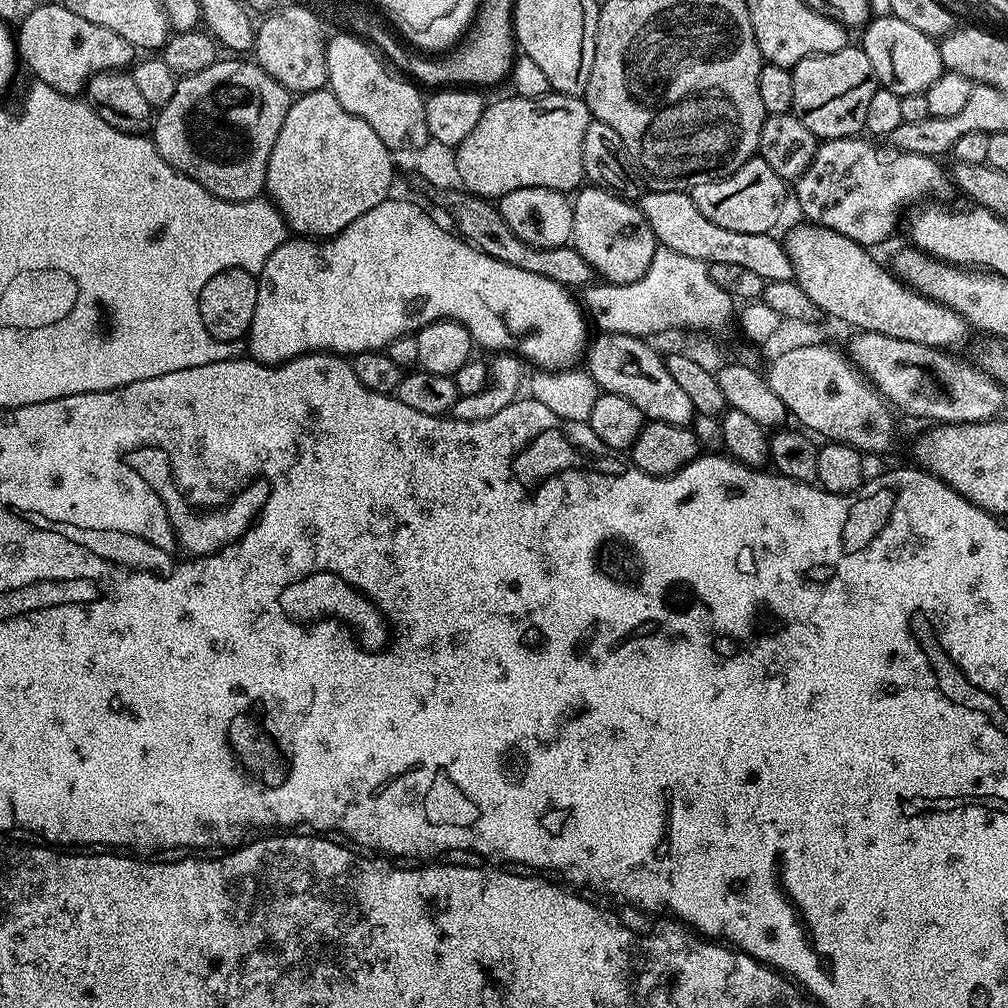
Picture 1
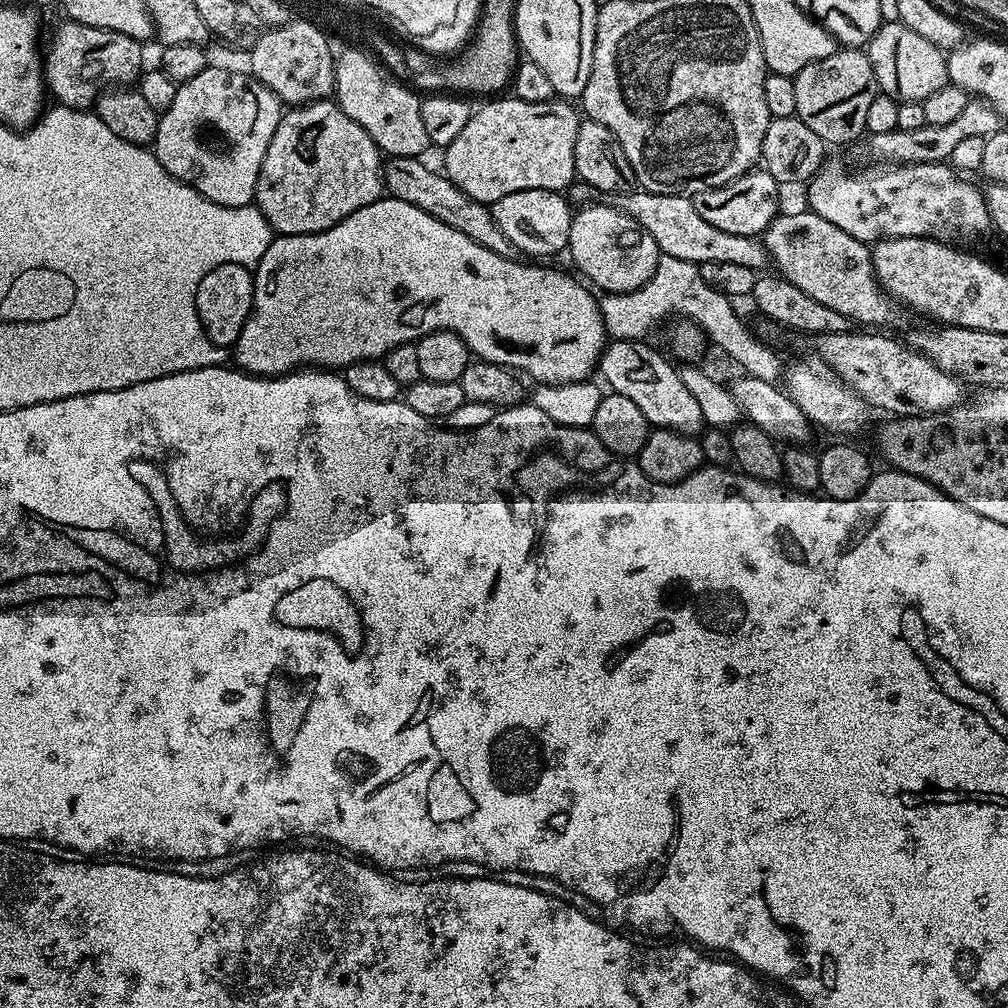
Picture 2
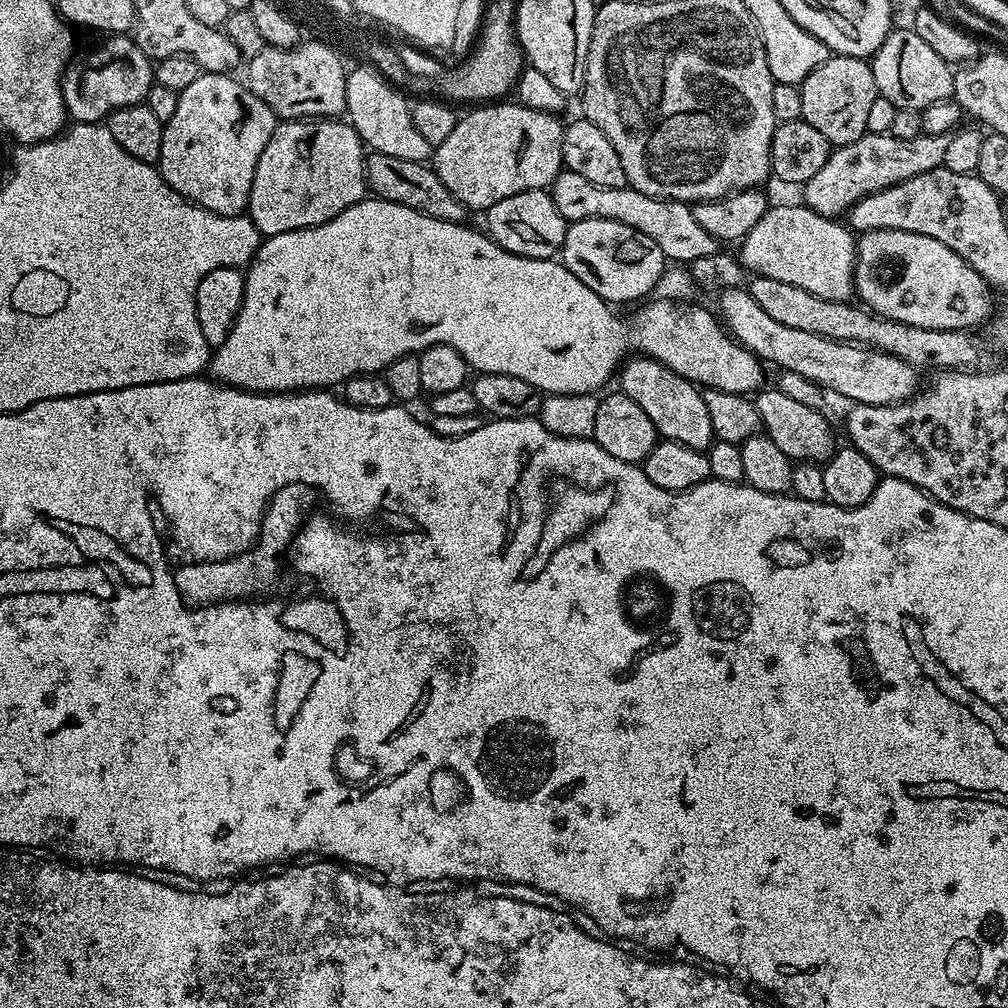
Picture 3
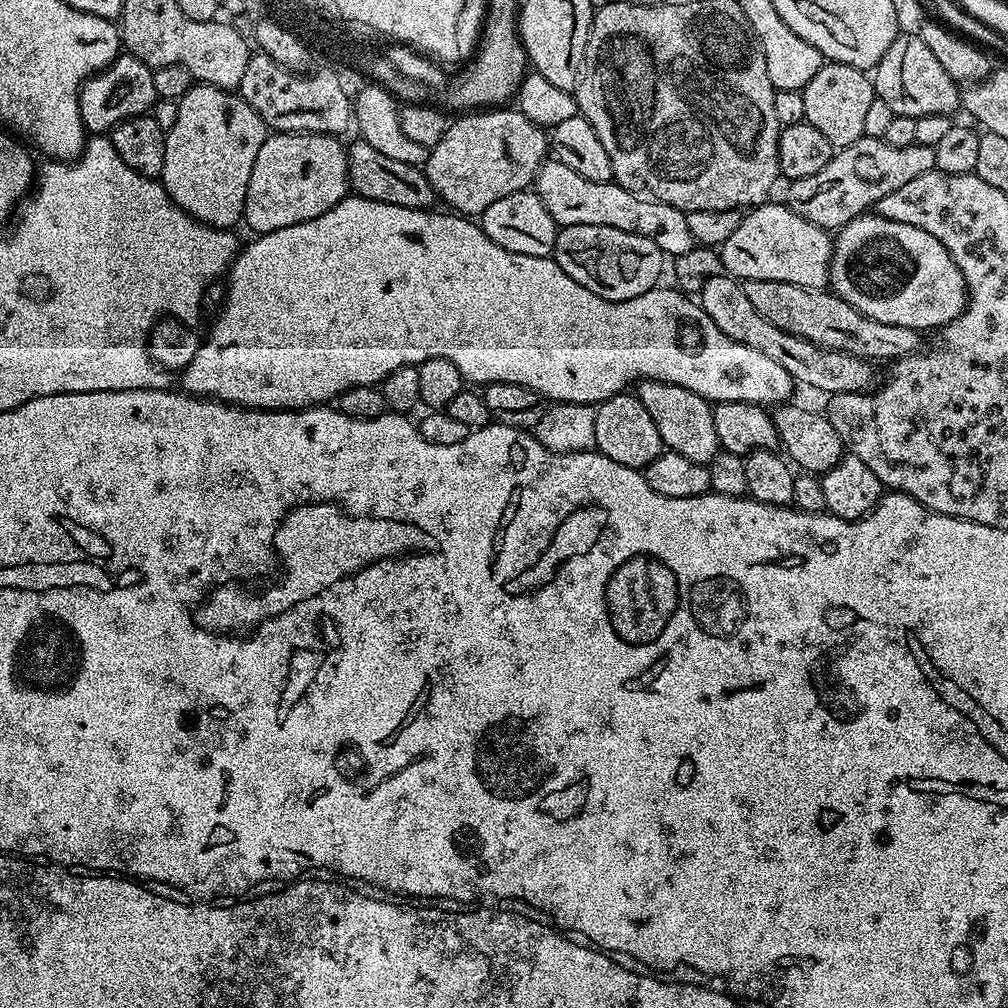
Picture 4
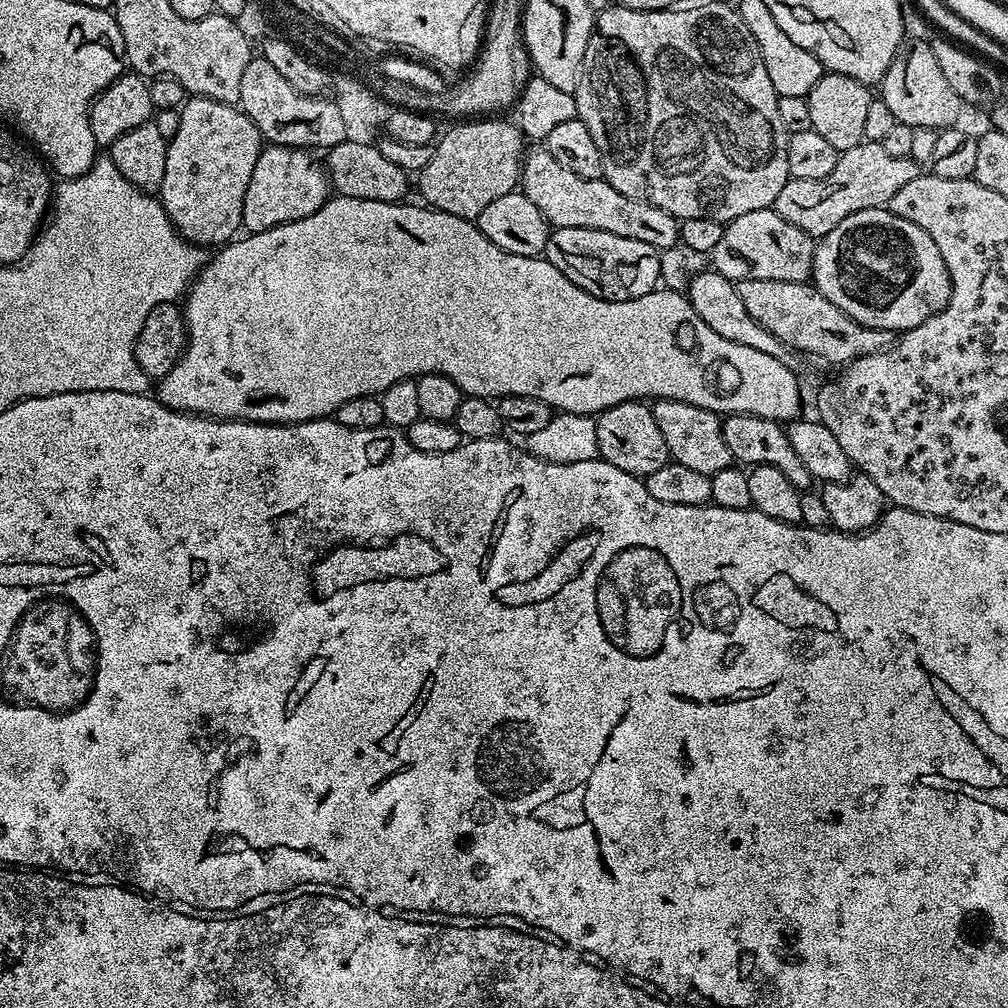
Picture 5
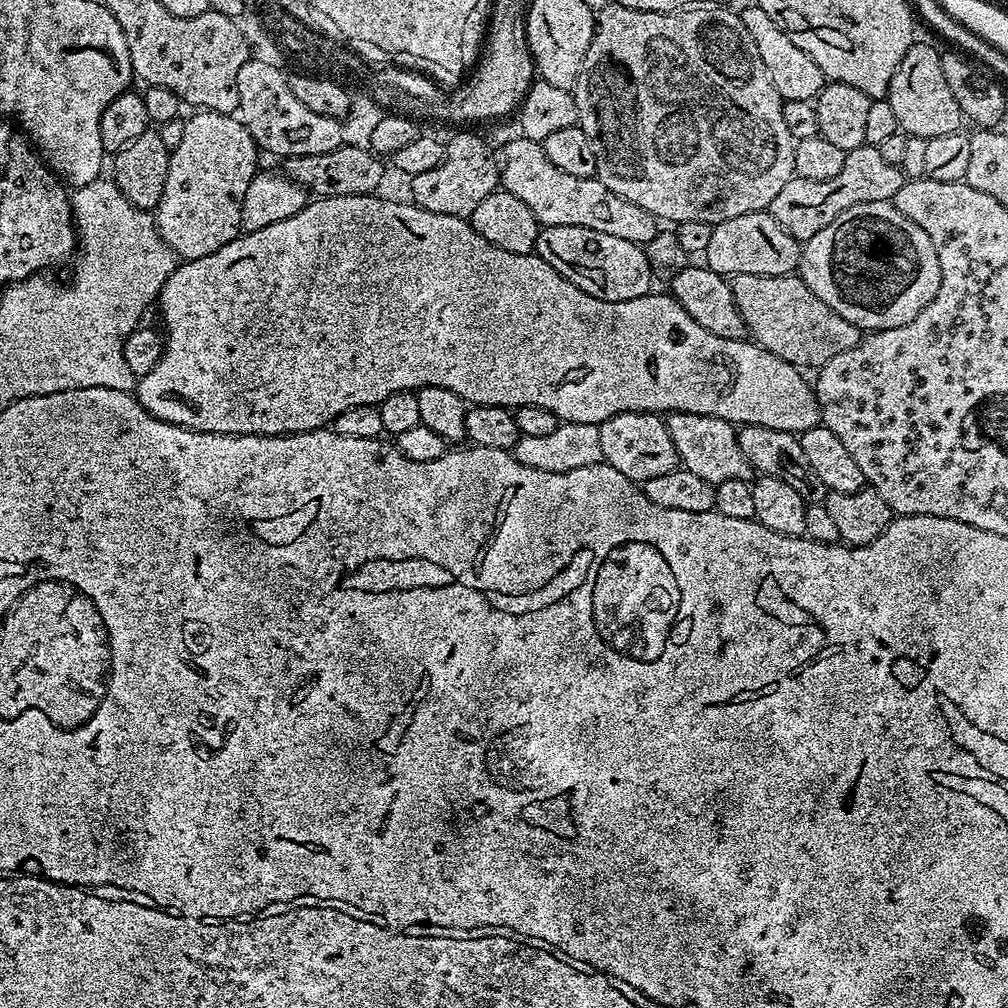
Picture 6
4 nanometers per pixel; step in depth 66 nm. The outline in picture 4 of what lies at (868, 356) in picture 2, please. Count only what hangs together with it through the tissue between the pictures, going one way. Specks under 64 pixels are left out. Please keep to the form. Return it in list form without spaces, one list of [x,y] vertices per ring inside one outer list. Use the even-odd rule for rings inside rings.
[[[725,274],[707,280],[699,290],[698,303],[714,322],[714,326],[722,330],[722,334],[778,362],[778,366],[782,366],[782,370],[786,370],[786,374],[790,374],[797,385],[805,384],[808,388],[817,388],[820,392],[828,392],[827,394],[866,392],[873,387],[873,365],[869,361],[845,352],[819,348],[814,342],[806,342],[806,338],[798,338],[786,330],[778,330],[774,322],[766,322],[766,318],[762,318],[758,310],[754,310],[750,298],[746,298],[743,283],[734,276]]]

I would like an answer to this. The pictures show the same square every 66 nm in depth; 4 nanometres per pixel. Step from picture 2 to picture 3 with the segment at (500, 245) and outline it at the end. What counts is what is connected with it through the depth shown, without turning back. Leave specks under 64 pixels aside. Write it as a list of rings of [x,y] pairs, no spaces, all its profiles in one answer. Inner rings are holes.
[[[372,152],[364,165],[364,175],[371,195],[378,200],[389,200],[395,204],[410,206],[410,210],[425,212],[430,218],[442,218],[455,224],[465,223],[466,209],[446,186],[442,186],[442,178],[427,163],[406,162],[402,158],[390,158],[390,154]]]

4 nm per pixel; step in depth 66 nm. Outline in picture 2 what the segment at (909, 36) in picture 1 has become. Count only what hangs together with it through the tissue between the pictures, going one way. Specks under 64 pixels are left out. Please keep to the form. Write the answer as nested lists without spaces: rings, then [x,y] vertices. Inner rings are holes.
[[[899,22],[891,23],[881,23],[866,45],[879,91],[885,96],[893,96],[897,102],[930,98],[934,90],[948,83],[945,53],[938,46],[926,42],[926,38],[914,34],[914,30],[910,30],[906,25]]]

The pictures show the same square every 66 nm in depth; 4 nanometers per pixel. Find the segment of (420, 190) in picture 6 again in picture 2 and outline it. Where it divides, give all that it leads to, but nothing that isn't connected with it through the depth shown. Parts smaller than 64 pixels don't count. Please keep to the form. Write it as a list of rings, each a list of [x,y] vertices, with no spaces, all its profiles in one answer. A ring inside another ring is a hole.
[[[492,98],[489,104],[477,107],[472,116],[462,126],[458,138],[443,149],[443,175],[448,177],[462,194],[470,194],[478,202],[489,206],[496,204],[498,198],[514,194],[518,190],[550,190],[563,193],[577,179],[574,166],[574,138],[578,132],[582,116],[571,108],[564,98],[553,98],[546,102],[522,102],[515,98]]]

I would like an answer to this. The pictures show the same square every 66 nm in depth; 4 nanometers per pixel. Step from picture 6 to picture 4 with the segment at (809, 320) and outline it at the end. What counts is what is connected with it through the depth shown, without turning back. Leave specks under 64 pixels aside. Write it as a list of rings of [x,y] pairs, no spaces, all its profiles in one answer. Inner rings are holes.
[[[745,280],[743,286],[746,298],[750,298],[754,310],[758,310],[758,314],[762,314],[766,322],[774,322],[778,330],[786,330],[798,338],[806,338],[806,342],[814,342],[819,348],[845,352],[869,362],[895,362],[921,351],[921,333],[917,329],[910,326],[890,326],[890,322],[874,322],[874,318],[866,318],[831,290],[803,288],[790,282],[773,280]]]

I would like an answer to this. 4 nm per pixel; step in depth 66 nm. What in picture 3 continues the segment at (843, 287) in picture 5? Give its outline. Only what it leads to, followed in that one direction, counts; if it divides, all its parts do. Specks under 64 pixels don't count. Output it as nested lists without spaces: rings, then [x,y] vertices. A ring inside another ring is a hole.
[[[889,228],[870,230],[869,232],[863,233],[863,235],[856,240],[856,274],[854,277],[854,292],[857,297],[861,296],[861,298],[865,300],[863,303],[867,305],[875,315],[885,316],[887,320],[906,322],[910,326],[922,326],[923,328],[929,328],[930,330],[975,329],[975,324],[982,323],[983,320],[991,314],[992,299],[994,299],[992,289],[988,287],[988,283],[984,281],[980,274],[978,274],[978,270],[974,270],[962,258],[958,258],[958,254],[954,254],[954,250],[950,250],[950,246],[942,246],[942,242],[938,242],[938,238],[930,238],[921,232],[890,230]]]

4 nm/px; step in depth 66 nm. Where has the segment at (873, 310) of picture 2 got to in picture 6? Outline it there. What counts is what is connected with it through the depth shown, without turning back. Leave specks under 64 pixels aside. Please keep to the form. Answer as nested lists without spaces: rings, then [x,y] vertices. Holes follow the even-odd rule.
[[[771,212],[738,214],[726,222],[715,225],[710,234],[710,246],[706,246],[702,260],[720,276],[731,278],[738,274],[766,274],[767,276],[790,276],[800,267],[801,241],[795,240],[778,222]]]

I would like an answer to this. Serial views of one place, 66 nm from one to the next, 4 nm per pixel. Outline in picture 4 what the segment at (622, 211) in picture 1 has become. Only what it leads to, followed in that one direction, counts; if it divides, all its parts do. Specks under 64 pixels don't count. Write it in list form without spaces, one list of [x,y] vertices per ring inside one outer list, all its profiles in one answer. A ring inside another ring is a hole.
[[[566,226],[560,228],[556,234],[556,250],[554,259],[574,282],[586,286],[598,298],[607,300],[629,300],[638,298],[638,294],[646,294],[652,288],[661,283],[660,275],[666,272],[666,254],[650,238],[642,238],[642,234],[637,232],[627,232],[626,230],[614,230],[614,226]]]

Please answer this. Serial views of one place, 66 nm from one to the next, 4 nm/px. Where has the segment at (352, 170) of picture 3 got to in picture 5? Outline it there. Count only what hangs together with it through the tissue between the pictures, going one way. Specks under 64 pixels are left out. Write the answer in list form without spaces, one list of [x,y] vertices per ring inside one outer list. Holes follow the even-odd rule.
[[[281,144],[265,147],[258,162],[254,162],[254,174],[250,174],[250,186],[246,186],[246,198],[242,202],[243,227],[249,233],[270,230],[298,218],[310,218],[330,199],[330,185],[325,169],[315,160],[311,151],[287,148]]]

